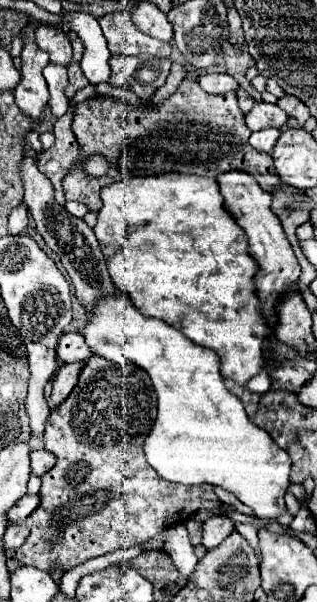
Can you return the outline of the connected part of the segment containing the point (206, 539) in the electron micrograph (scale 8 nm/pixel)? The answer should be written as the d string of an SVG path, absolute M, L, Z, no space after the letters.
M211 516L203 522L203 544L205 548L215 548L221 544L231 532L235 530L235 524L227 516Z

